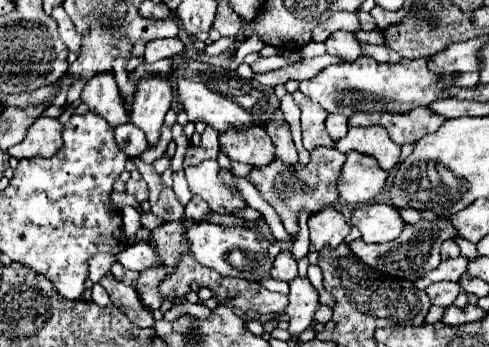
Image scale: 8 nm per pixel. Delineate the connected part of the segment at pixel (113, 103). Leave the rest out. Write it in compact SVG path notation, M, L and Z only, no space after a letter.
M112 71L98 73L96 77L92 77L86 83L80 99L82 99L82 103L86 103L90 107L92 113L96 113L98 117L104 117L108 121L108 125L112 125L112 129L116 129L118 125L124 125L128 121L128 113L126 113L124 105L120 103L118 85L114 81Z

